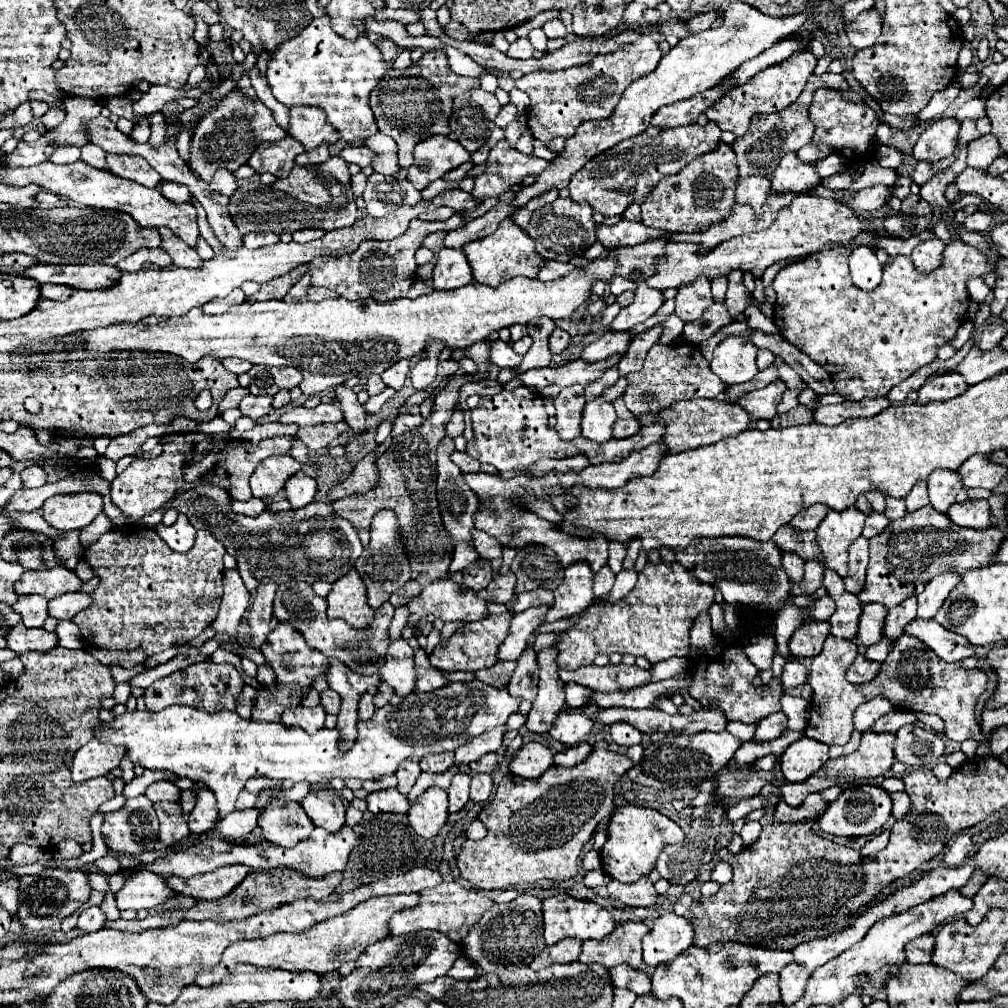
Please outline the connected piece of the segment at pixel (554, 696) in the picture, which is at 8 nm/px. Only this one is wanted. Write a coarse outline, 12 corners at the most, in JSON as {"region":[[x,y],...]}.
{"region":[[552,646],[538,654],[538,696],[526,728],[544,734],[564,704]]}

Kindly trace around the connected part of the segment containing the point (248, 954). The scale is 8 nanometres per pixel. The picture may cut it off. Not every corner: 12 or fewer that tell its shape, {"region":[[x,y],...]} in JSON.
{"region":[[418,894],[380,896],[300,934],[236,942],[194,984],[240,962],[334,972],[390,934]]}

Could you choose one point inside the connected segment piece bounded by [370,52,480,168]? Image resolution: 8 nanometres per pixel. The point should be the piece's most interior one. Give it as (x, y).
(409, 109)

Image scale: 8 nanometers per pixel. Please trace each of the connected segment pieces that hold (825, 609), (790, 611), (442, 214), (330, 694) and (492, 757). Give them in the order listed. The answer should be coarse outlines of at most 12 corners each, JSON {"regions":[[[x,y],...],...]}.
{"regions":[[[830,596],[816,600],[808,612],[808,620],[826,622],[834,612]],[[782,608],[774,620],[774,638],[788,660],[788,640],[804,626],[804,608]],[[442,206],[424,212],[422,220],[448,220],[452,208]],[[334,690],[322,692],[322,706],[328,714],[338,714],[340,696]],[[484,754],[470,764],[472,772],[490,774],[496,768],[496,754]]]}

